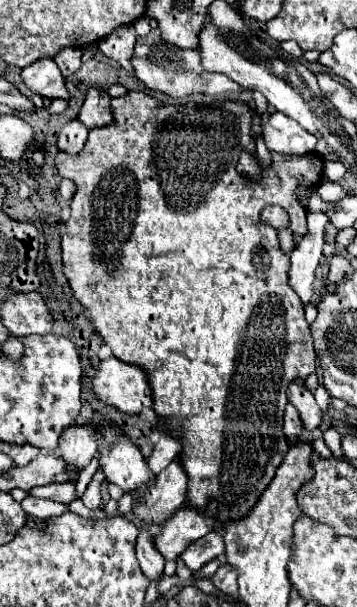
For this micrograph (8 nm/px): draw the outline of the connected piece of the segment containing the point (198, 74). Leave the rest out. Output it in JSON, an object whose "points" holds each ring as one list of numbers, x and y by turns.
{"points":[[136,43,130,63,132,63,134,75,146,87,162,91,162,93,166,93,170,97,184,97,184,95,192,95,192,93,206,93,206,95,220,97,222,93,244,91,232,79,228,79,224,75,218,75,218,73,204,71,202,65,200,65,200,53,196,49,180,49,180,47,168,45,168,43,158,43,154,47,144,45,144,43]]}

